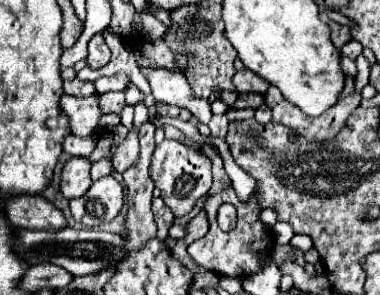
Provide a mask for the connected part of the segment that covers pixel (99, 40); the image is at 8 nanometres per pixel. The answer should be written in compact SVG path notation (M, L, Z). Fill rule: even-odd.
M96 33L96 35L90 39L90 43L88 43L86 63L88 63L92 69L100 69L100 67L104 67L108 61L110 61L110 49L108 49L102 33Z

